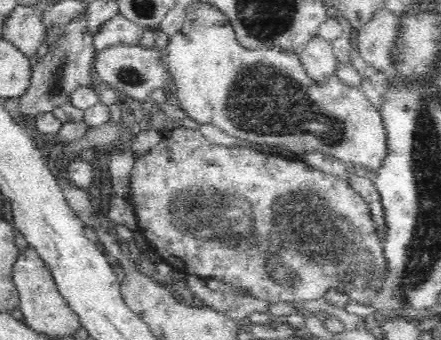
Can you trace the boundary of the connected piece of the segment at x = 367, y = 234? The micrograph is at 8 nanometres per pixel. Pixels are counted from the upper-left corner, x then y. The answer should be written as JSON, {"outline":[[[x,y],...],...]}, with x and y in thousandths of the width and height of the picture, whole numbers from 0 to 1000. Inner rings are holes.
{"outline":[[[401,374],[397,385],[379,388],[379,397],[372,397],[347,438],[308,468],[302,503],[293,509],[288,547],[293,547],[293,579],[286,585],[302,606],[306,635],[311,635],[308,685],[317,715],[329,726],[340,726],[367,771],[401,803],[444,809],[467,821],[497,821],[546,847],[551,856],[560,853],[565,868],[608,891],[710,885],[710,879],[737,874],[737,862],[751,853],[751,844],[773,844],[782,856],[814,856],[814,862],[791,862],[791,868],[796,868],[796,882],[823,891],[823,897],[837,897],[850,871],[850,856],[864,850],[868,821],[878,806],[878,762],[868,753],[866,703],[857,688],[830,588],[810,562],[796,556],[787,526],[760,524],[755,512],[723,503],[692,474],[673,474],[651,453],[605,456],[569,432],[506,432],[478,421],[447,382]]]}

